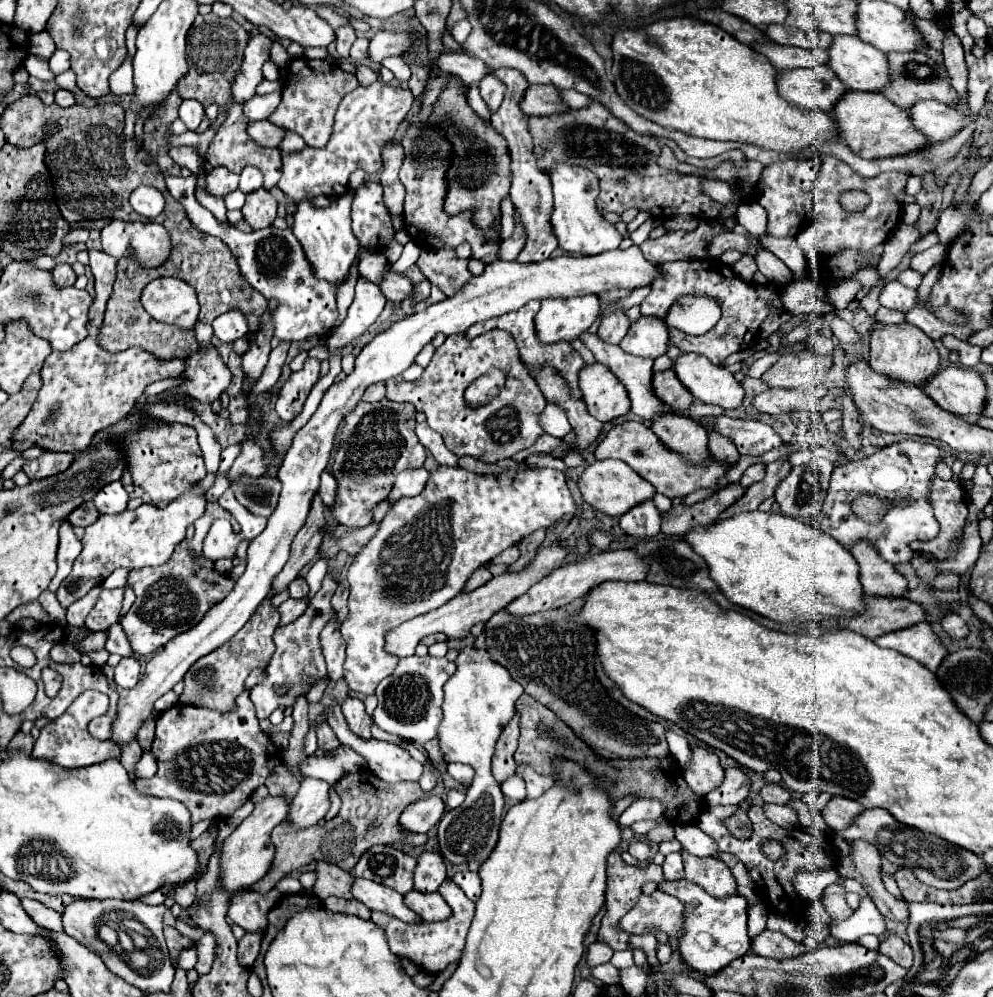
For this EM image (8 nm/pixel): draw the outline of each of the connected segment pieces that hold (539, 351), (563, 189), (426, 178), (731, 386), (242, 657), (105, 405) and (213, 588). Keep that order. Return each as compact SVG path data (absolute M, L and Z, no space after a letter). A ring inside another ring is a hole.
M535 299L535 301L529 301L525 307L521 307L521 309L517 309L517 311L509 311L509 313L505 313L505 315L487 319L487 321L483 321L483 323L475 323L475 325L471 325L471 327L465 331L465 335L467 335L469 339L473 339L473 337L477 337L477 335L481 335L481 333L485 333L485 331L489 331L489 329L503 329L503 331L509 331L509 333L513 335L513 339L515 339L515 343L517 343L517 347L519 347L519 355L521 355L521 359L523 359L525 363L533 363L533 365L537 363L537 365L551 365L551 367L555 367L555 369L557 369L561 375L565 375L565 379L569 381L569 387L571 387L573 395L575 395L575 397L581 397L581 391L579 391L579 385L577 385L577 373L579 373L579 369L583 367L583 359L581 359L581 355L579 355L575 349L569 347L567 341L559 341L559 343L551 343L551 345L545 345L545 343L539 341L537 331L535 331L535 315L537 315L537 311L539 311L539 303L541 303L541 301Z
M557 161L555 167L549 171L549 177L553 183L553 199L555 199L551 229L559 241L559 247L569 253L581 253L581 255L597 255L601 251L617 249L623 237L609 221L605 221L605 217L597 207L599 197L597 175L585 167Z
M417 123L411 125L403 137L403 149L405 149L405 159L403 167L399 171L399 179L407 189L405 195L405 231L409 237L415 241L415 245L431 251L431 249L455 249L461 243L469 243L473 251L473 259L479 259L483 263L493 263L497 259L497 249L499 243L489 241L473 223L469 221L467 215L457 215L449 217L443 211L443 199L445 199L445 163L449 163L449 143L437 135L437 131L429 131L429 127Z
M681 353L673 369L691 395L703 403L733 409L739 407L745 397L743 387L725 367L715 367L699 353Z
M271 597L265 599L265 603L261 603L261 607L257 607L257 611L253 613L253 619L249 619L249 623L231 641L227 641L219 649L211 651L209 655L205 655L197 663L193 663L193 667L183 677L185 691L179 697L179 701L185 705L205 707L205 709L213 709L219 713L233 711L237 705L235 703L237 697L243 691L247 691L245 689L247 675L257 667L265 669L269 665L273 651L275 651L273 631L277 629L279 619L281 619L279 611L271 605Z
M89 249L89 267L95 277L95 299L89 309L89 337L77 343L73 349L65 353L53 351L45 359L45 365L41 369L43 387L39 391L39 397L35 400L25 423L21 423L21 427L15 431L13 449L19 453L33 445L49 451L69 453L75 449L85 449L97 431L111 427L113 423L125 419L133 411L135 403L139 401L143 389L149 383L165 377L177 377L185 369L183 359L173 359L165 363L145 353L141 347L109 353L97 343L105 303L111 295L111 287L115 281L117 259L109 257L101 249Z
M207 503L205 513L194 523L195 533L193 539L185 539L177 545L173 557L159 567L143 567L137 571L131 571L129 575L129 585L133 587L137 599L133 603L133 607L127 611L127 615L123 615L119 619L129 645L133 649L133 653L137 655L149 655L155 649L163 647L169 639L173 639L173 635L179 635L181 631L187 631L189 627L193 627L193 623L197 623L197 619L201 619L201 615L205 615L205 611L209 611L209 607L213 607L215 603L219 603L221 599L225 599L235 581L231 577L223 577L219 575L215 569L197 569L197 559L191 557L191 549L195 553L201 553L201 545L213 524L215 518L225 517L231 521L233 531L237 533L237 521L235 517L225 511L221 505L213 505Z

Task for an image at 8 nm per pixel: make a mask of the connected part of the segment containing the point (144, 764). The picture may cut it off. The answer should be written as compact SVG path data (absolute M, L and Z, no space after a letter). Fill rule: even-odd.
M149 753L149 755L143 755L143 759L137 763L137 775L139 777L151 777L155 771L157 771L157 763L155 763L155 759L153 759L153 755Z

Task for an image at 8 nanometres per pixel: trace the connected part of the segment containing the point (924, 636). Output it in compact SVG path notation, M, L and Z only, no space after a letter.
M919 621L911 627L885 633L873 641L879 647L895 649L907 657L913 657L915 661L919 661L929 671L937 671L939 663L947 655L945 645L941 643L939 637L935 637L933 629L927 621Z

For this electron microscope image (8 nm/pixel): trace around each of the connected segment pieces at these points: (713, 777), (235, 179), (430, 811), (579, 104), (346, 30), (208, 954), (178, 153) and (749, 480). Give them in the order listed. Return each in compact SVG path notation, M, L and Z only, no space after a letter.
M693 747L693 759L683 769L683 777L695 795L705 797L723 783L725 771L713 751L707 751L705 747Z
M215 167L207 173L207 193L215 197L225 197L235 191L239 183L239 175L231 173L227 167Z
M423 797L423 799L417 799L415 803L407 805L405 811L401 813L401 819L399 823L407 829L407 831L413 831L413 833L427 833L443 815L443 801L439 797Z
M561 91L561 97L565 103L569 103L571 109L583 109L583 107L589 107L593 103L593 99L589 99L583 93L577 93L577 91Z
M345 25L345 27L339 27L335 31L335 35L337 35L337 39L335 39L337 41L337 53L339 53L339 57L347 59L349 57L349 49L351 49L351 45L355 41L355 29Z
M207 933L205 937L201 937L201 943L197 945L199 951L199 959L197 959L197 973L205 975L211 971L211 965L215 961L215 949L217 949L217 937L213 933Z
M175 147L175 149L169 151L169 155L171 155L171 159L173 159L177 165L187 167L191 173L197 175L201 163L199 163L199 157L197 157L197 153L195 153L193 147Z
M755 463L755 465L747 467L747 471L743 473L741 485L743 485L743 487L749 487L749 485L761 481L763 477L765 477L765 465L763 465L763 463Z

